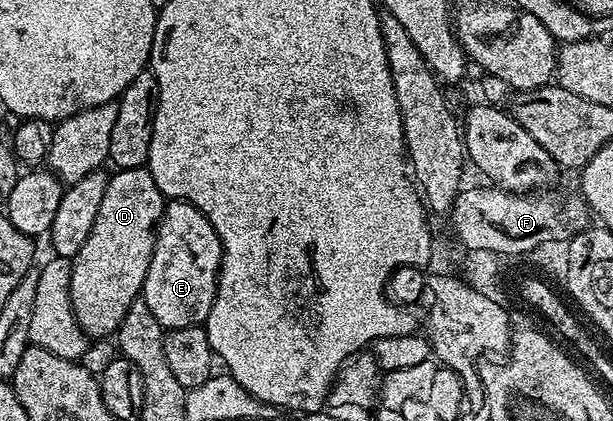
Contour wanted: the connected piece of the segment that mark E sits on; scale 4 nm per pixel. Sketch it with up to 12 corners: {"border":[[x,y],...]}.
{"border":[[169,200],[142,290],[167,331],[207,322],[224,249]]}

